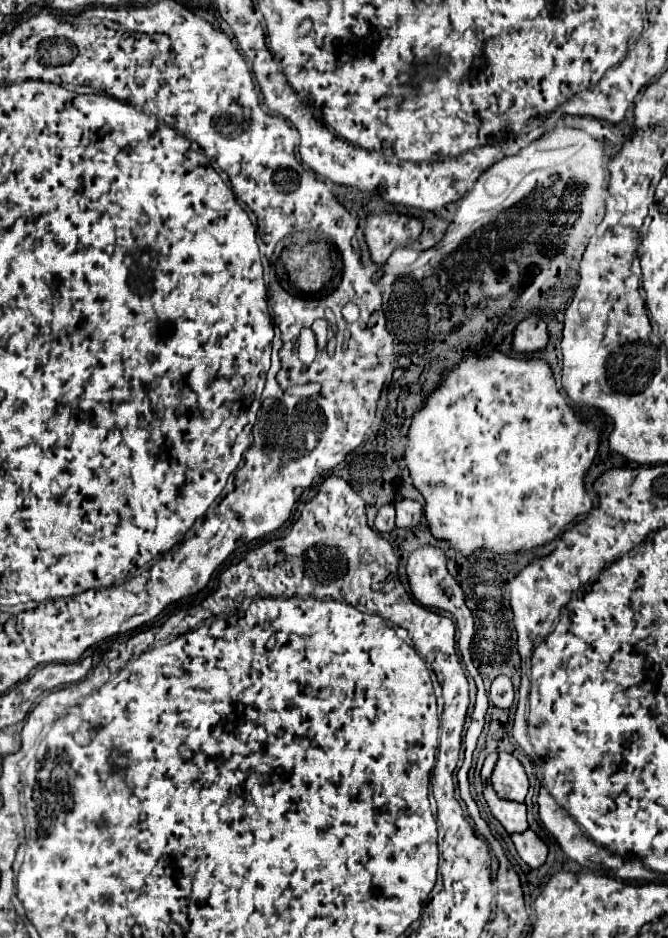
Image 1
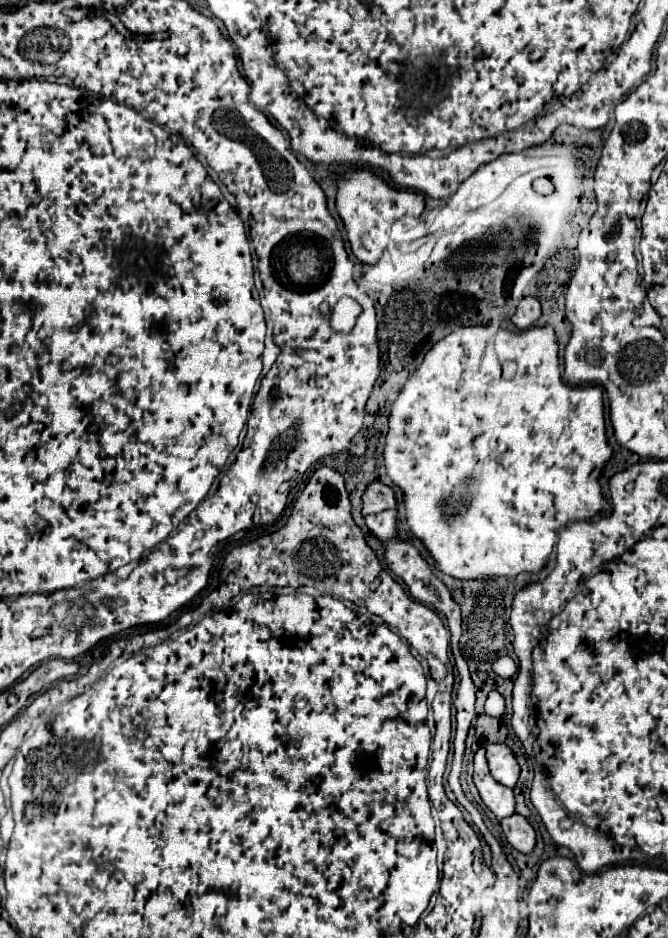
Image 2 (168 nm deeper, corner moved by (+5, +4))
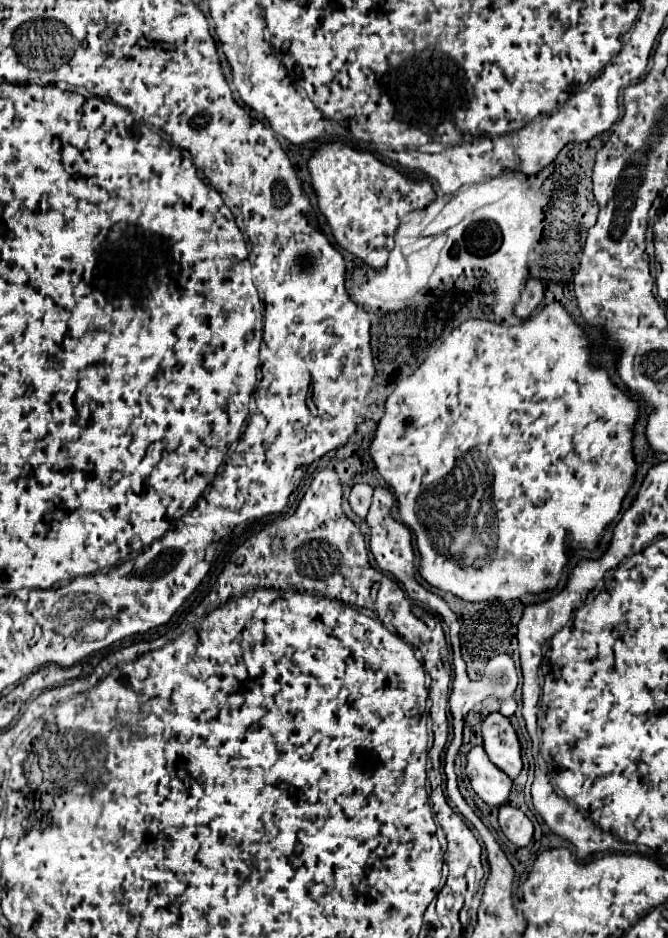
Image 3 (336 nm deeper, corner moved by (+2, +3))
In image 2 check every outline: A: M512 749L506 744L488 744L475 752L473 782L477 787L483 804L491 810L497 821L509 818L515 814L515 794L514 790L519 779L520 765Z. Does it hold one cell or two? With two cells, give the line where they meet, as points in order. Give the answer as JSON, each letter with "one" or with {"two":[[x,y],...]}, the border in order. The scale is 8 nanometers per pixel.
{"A":{"two":[[486,747],[485,756],[490,775],[495,780],[512,789]]}}

